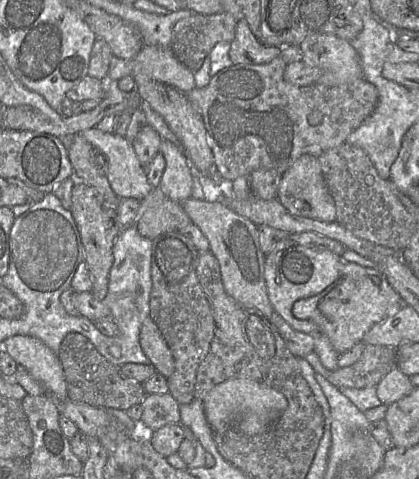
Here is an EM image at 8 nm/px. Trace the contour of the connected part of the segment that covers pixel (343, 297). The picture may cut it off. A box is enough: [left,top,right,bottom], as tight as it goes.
[292,261,403,354]

